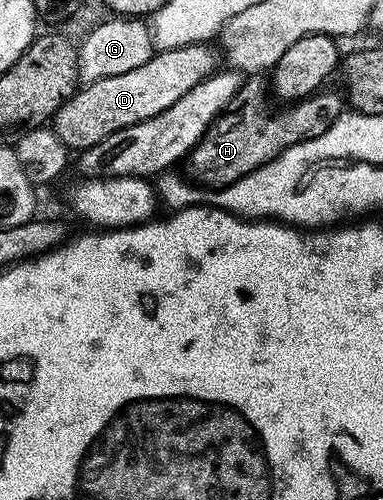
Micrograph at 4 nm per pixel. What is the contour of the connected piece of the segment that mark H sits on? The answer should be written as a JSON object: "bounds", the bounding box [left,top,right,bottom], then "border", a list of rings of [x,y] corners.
{"bounds":[185,73,344,188],"border":[[[251,73],[241,83],[224,114],[224,118],[234,123],[231,126],[212,125],[185,159],[189,181],[202,188],[231,186],[273,158],[279,158],[289,146],[324,136],[324,132],[328,132],[328,128],[332,128],[334,121],[344,113],[343,95],[341,98],[328,88],[301,101],[279,105],[279,110],[266,99],[266,94],[268,96],[268,82],[261,73]]]}

